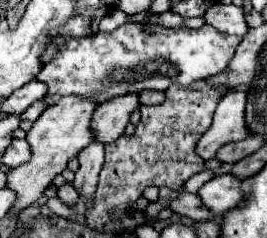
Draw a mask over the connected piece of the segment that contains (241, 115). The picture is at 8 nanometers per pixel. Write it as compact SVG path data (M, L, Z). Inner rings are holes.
M229 91L217 105L213 125L205 131L201 141L197 143L197 155L203 159L211 159L225 143L241 141L251 135L245 123L245 103L247 95L243 91Z

